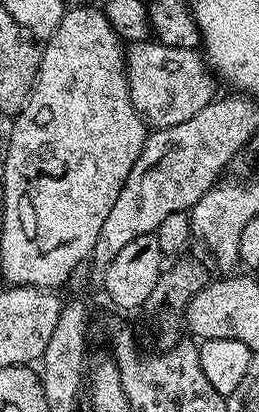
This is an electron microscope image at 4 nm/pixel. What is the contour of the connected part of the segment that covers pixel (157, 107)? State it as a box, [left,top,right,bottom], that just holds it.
[124,39,218,130]

